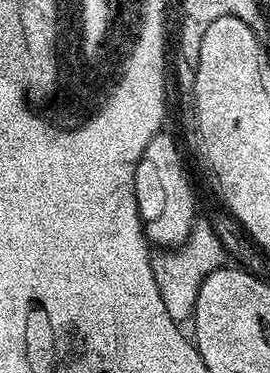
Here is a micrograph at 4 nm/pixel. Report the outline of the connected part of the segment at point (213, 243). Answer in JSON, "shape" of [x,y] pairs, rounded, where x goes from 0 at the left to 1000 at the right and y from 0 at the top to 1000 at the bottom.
{"shape":[[[726,595],[681,654],[644,668],[578,676],[559,692],[563,735],[600,794],[604,823],[619,845],[659,866],[696,863],[715,845],[722,802],[733,799],[737,769],[752,748],[789,724],[830,713],[841,670],[819,630],[796,627],[793,614],[767,598]]]}

